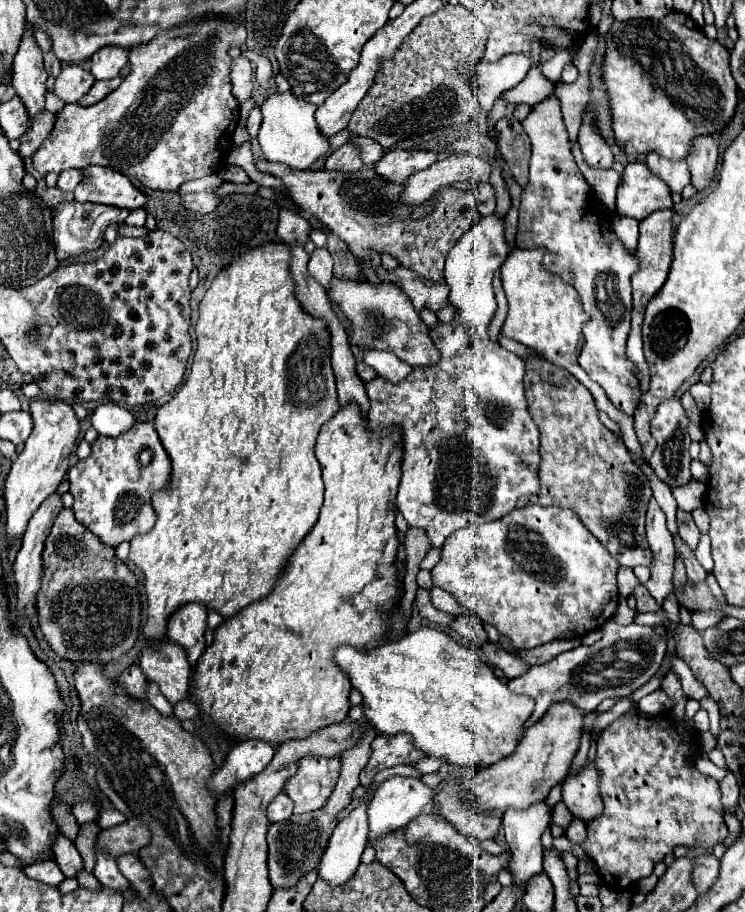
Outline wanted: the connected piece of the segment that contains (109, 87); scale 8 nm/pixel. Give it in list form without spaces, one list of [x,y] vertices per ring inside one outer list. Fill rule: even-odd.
[[[112,78],[112,80],[96,80],[94,86],[90,88],[90,92],[78,102],[80,106],[92,106],[96,102],[100,102],[104,96],[108,96],[112,90],[116,90],[120,86],[122,78]]]

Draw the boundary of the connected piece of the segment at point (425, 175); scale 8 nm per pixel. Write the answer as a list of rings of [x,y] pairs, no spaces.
[[[452,154],[440,158],[428,170],[412,174],[404,186],[404,200],[412,204],[426,202],[440,186],[450,186],[456,182],[488,182],[492,166],[472,154]]]

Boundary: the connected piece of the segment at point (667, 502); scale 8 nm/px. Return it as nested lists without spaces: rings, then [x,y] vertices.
[[[632,453],[630,454],[637,466],[647,476],[653,492],[653,497],[656,498],[659,506],[666,514],[667,528],[670,530],[672,537],[678,536],[678,526],[676,522],[677,503],[672,495],[671,488],[657,477],[648,463],[640,461],[640,459],[634,457]]]

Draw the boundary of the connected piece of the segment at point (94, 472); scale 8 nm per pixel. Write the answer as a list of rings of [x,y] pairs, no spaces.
[[[138,422],[138,426],[132,432],[124,432],[124,436],[116,436],[116,438],[98,436],[96,442],[92,444],[92,454],[86,460],[80,460],[76,466],[72,466],[68,472],[70,494],[74,496],[74,506],[72,506],[74,516],[92,534],[96,534],[104,544],[116,548],[120,542],[132,540],[136,534],[144,534],[152,530],[156,522],[156,512],[152,508],[152,496],[170,486],[170,472],[172,472],[172,464],[158,440],[154,424]]]

